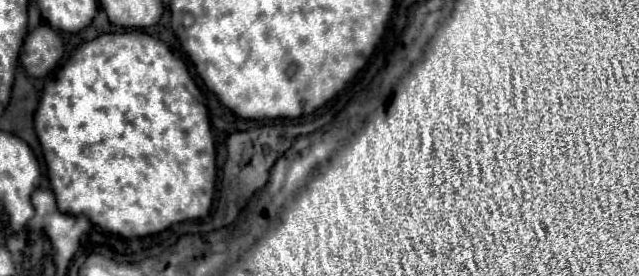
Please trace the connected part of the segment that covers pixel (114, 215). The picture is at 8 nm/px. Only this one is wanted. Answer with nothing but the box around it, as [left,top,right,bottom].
[34,30,216,238]

